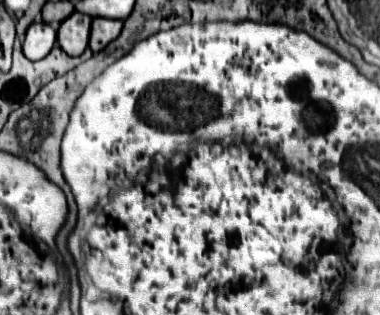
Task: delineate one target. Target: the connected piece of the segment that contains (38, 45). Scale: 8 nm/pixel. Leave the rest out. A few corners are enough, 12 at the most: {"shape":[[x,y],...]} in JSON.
{"shape":[[46,22],[26,30],[24,56],[32,62],[50,54],[56,30]]}

